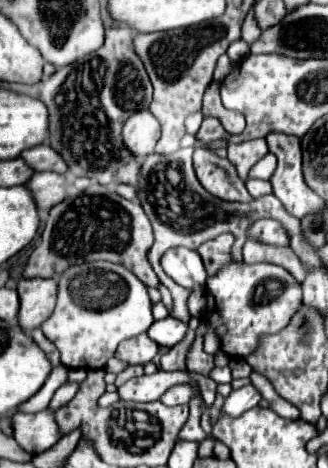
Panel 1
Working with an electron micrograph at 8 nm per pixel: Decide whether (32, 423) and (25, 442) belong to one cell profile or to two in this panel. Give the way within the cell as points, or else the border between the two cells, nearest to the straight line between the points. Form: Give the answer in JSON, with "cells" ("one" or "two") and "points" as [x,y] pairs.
{"cells":"one","points":[[29,433]]}

